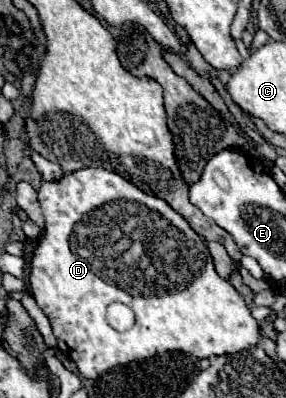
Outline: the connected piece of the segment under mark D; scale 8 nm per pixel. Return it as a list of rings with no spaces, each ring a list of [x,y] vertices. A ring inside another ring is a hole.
[[[87,167],[67,173],[59,181],[43,183],[39,189],[39,205],[45,231],[31,259],[31,295],[49,317],[53,335],[57,343],[61,343],[57,347],[77,363],[83,377],[95,379],[103,371],[143,361],[165,351],[181,351],[203,359],[245,351],[259,341],[257,321],[231,283],[217,275],[205,239],[163,199],[143,193],[111,169]],[[115,301],[125,303],[135,313],[135,327],[125,333],[117,333],[105,319],[107,305]]]

